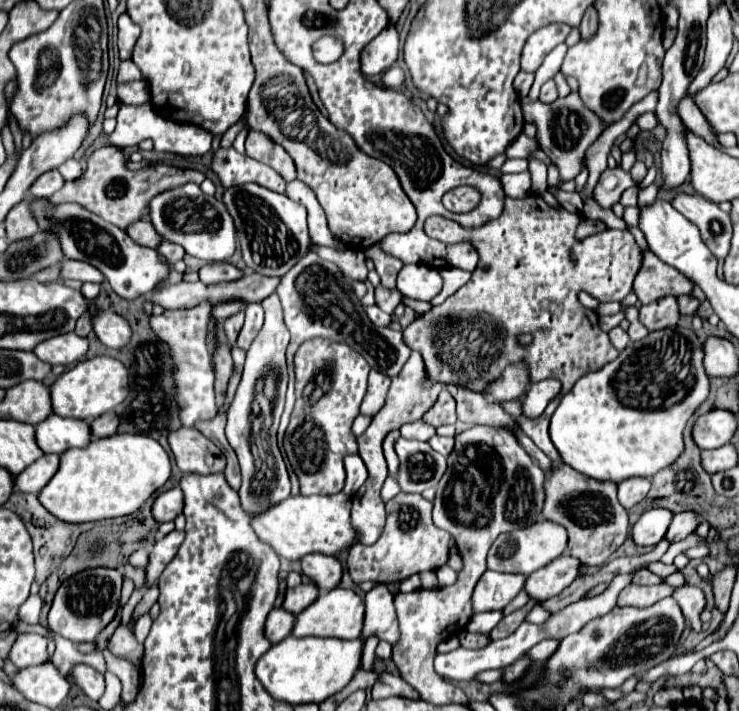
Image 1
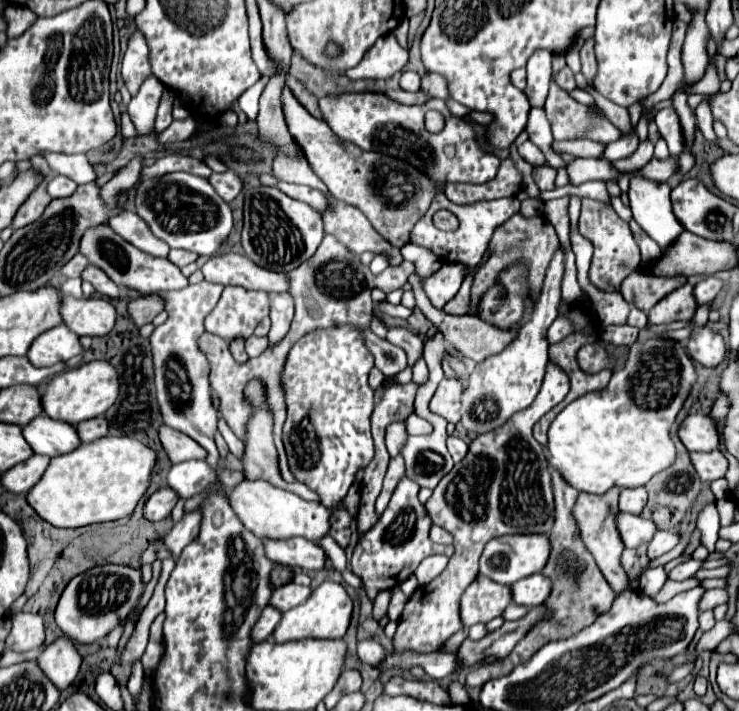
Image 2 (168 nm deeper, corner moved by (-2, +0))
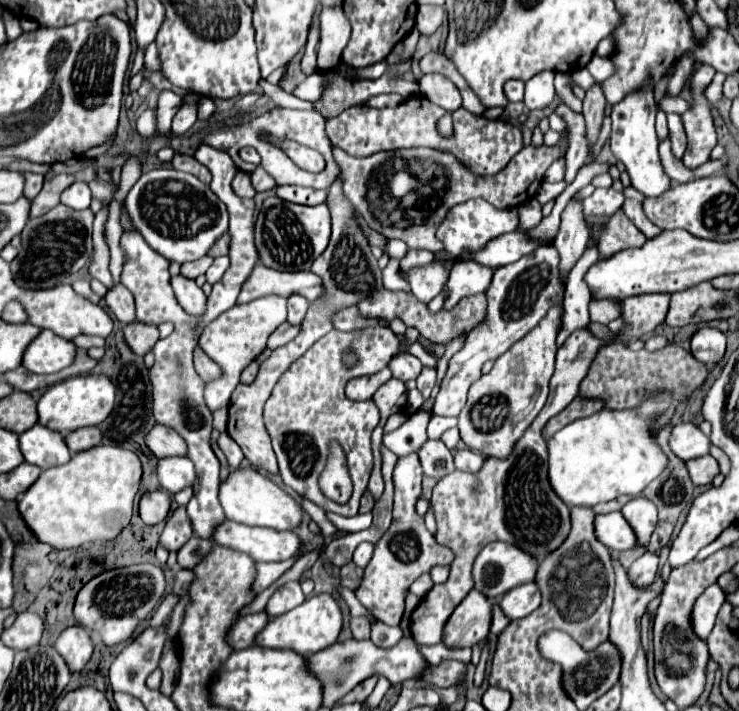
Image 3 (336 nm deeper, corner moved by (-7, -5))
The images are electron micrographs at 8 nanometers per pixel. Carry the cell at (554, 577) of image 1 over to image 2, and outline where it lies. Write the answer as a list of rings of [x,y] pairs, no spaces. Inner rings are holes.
[[[534,573],[512,587],[512,599],[516,605],[524,605],[528,609],[542,605],[550,597],[550,579],[542,573]]]

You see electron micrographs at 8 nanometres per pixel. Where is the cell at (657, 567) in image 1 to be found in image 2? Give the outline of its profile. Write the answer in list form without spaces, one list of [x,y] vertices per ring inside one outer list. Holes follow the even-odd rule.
[[[690,559],[690,561],[684,561],[684,563],[676,565],[668,575],[670,575],[670,579],[674,579],[674,581],[684,581],[684,579],[692,577],[692,575],[700,569],[700,565],[702,565],[702,561]]]

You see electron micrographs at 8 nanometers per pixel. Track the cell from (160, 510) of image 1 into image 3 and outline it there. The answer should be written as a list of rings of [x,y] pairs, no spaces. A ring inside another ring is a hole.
[[[163,490],[147,492],[139,500],[139,516],[145,524],[157,524],[169,516],[171,496]]]

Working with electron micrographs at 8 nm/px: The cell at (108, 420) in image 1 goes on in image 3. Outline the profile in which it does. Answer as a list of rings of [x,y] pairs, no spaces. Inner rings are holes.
[[[79,428],[75,432],[65,434],[65,444],[71,452],[83,452],[89,448],[95,448],[101,442],[101,430],[99,428]]]

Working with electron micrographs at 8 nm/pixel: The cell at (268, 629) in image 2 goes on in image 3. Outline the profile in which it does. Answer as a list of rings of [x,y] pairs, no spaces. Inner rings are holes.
[[[265,612],[241,616],[239,620],[235,620],[235,624],[231,624],[233,628],[227,630],[227,644],[231,644],[233,650],[243,650],[253,646],[257,632],[261,632],[267,622],[269,618],[265,616]]]

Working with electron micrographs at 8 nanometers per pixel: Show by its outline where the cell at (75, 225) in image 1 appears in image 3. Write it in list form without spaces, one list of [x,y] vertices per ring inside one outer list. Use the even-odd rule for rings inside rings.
[[[173,276],[171,284],[173,284],[173,290],[175,290],[177,302],[183,306],[183,310],[191,316],[203,316],[207,296],[195,284],[195,280],[189,280],[185,276]]]

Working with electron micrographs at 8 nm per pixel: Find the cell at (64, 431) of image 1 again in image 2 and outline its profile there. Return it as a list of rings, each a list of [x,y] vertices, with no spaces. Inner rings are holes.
[[[40,415],[30,421],[22,429],[26,441],[34,449],[34,453],[56,457],[74,451],[82,441],[78,439],[78,431],[74,425],[54,421],[48,415]]]

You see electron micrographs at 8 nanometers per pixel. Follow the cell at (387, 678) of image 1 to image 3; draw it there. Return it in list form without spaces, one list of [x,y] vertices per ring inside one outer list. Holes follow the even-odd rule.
[[[365,616],[351,618],[351,632],[353,632],[353,638],[357,640],[369,638],[369,620]]]

